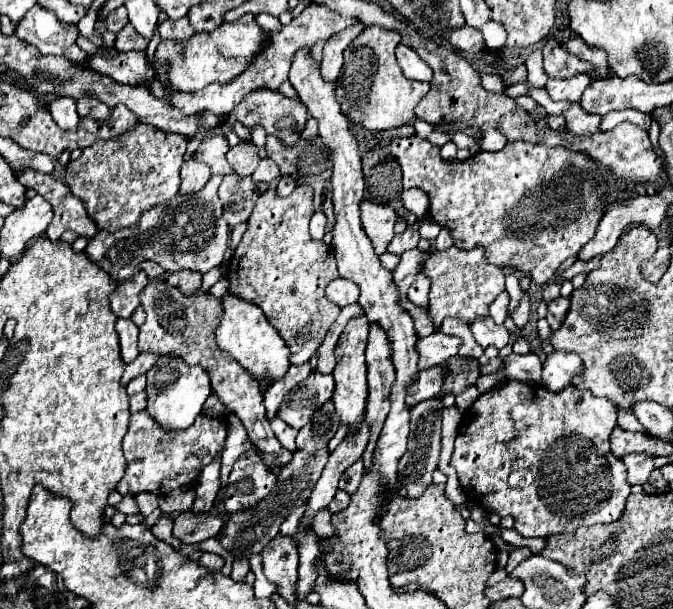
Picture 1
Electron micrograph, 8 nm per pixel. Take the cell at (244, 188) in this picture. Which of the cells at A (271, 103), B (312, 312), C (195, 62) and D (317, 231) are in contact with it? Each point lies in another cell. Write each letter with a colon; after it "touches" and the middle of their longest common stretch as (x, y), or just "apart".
A: apart
B: touches (255, 203)
C: apart
D: apart

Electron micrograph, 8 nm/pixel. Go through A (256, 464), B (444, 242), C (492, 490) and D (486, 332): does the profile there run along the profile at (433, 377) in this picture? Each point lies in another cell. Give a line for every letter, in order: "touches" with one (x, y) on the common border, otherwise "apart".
A: apart
B: apart
C: apart
D: apart

